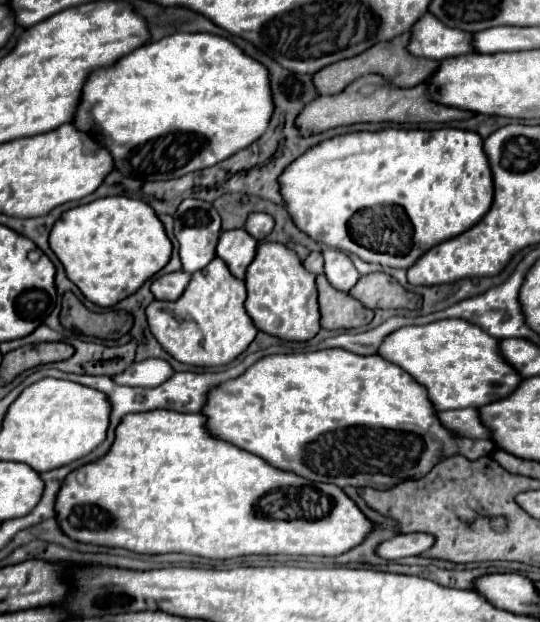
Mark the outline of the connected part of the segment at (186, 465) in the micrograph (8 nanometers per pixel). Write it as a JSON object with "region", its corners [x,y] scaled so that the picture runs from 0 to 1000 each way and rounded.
{"region":[[[278,659],[278,662],[263,662],[263,666],[237,666],[233,672],[226,672],[226,678],[219,682],[219,691],[215,691],[215,707],[211,707],[211,714],[204,717],[204,723],[189,733],[189,736],[181,736],[181,740],[174,740],[174,743],[167,743],[167,746],[159,746],[159,749],[152,749],[152,752],[144,752],[144,756],[133,756],[122,768],[119,768],[119,775],[115,775],[115,788],[107,788],[107,807],[104,807],[104,836],[107,836],[107,842],[111,842],[111,852],[126,862],[126,865],[133,865],[133,868],[141,868],[141,871],[156,871],[156,875],[181,875],[181,878],[204,878],[204,881],[237,881],[237,884],[244,884],[244,887],[259,887],[259,891],[307,891],[307,887],[341,887],[341,891],[363,891],[363,894],[378,894],[378,897],[400,897],[400,900],[419,900],[419,897],[437,897],[437,894],[459,894],[459,891],[537,891],[537,894],[626,894],[626,891],[637,891],[637,887],[644,887],[648,881],[656,881],[656,878],[663,878],[674,865],[678,865],[678,859],[689,852],[689,842],[685,842],[685,836],[663,820],[663,814],[626,785],[626,781],[615,781],[615,778],[585,778],[585,775],[574,775],[574,772],[563,772],[563,768],[556,768],[556,765],[548,765],[548,762],[541,762],[541,759],[526,759],[526,756],[515,756],[515,752],[507,752],[507,749],[500,749],[496,743],[489,743],[485,736],[478,736],[478,733],[470,733],[470,730],[463,730],[463,727],[456,727],[456,723],[444,723],[444,720],[437,720],[437,717],[430,717],[430,714],[419,714],[419,711],[411,711],[411,707],[400,707],[400,704],[393,704],[385,695],[381,695],[381,688],[378,688],[378,678],[381,678],[381,672],[374,669],[374,666],[333,666],[333,662],[319,662],[319,659]]]}

